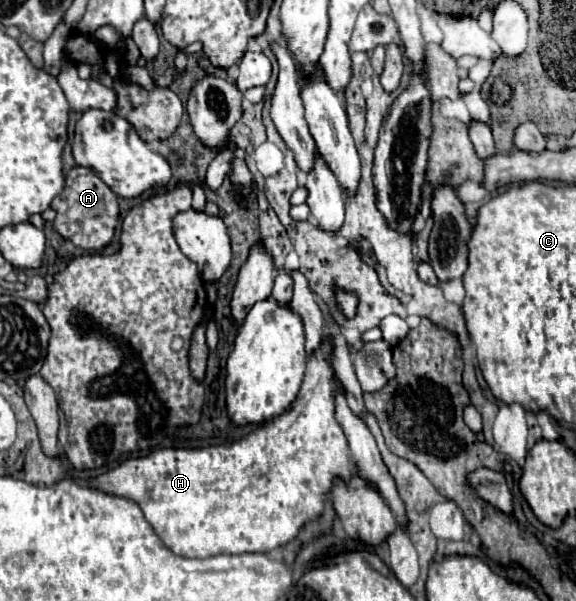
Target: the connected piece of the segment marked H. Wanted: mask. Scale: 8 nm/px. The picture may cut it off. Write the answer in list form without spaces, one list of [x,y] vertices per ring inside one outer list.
[[[323,335],[319,349],[307,355],[305,381],[291,409],[257,427],[241,441],[205,449],[157,449],[145,457],[123,461],[117,469],[93,479],[91,485],[105,493],[133,499],[165,547],[181,557],[265,553],[287,545],[309,521],[323,515],[333,481],[351,481],[355,469],[349,459],[347,437],[335,419],[335,395],[343,385],[335,375],[331,357],[333,345]]]

